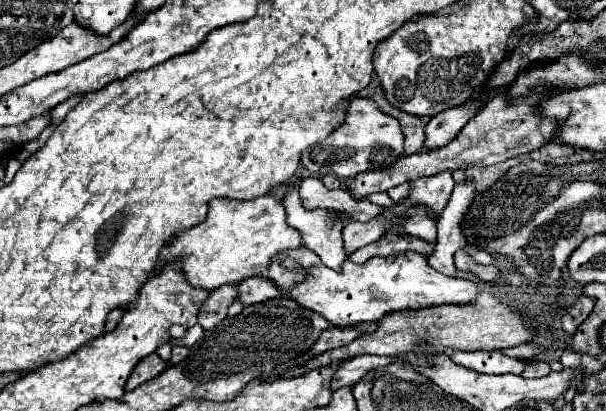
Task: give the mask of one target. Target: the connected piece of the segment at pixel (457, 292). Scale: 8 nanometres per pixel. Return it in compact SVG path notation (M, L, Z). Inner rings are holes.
M406 251L390 257L372 257L362 265L346 259L346 265L342 265L338 273L318 263L306 271L304 281L292 289L278 287L278 291L304 309L320 313L332 325L348 327L362 321L378 321L386 313L402 309L424 309L444 303L472 303L478 295L478 283L460 277L446 277L434 271L424 255Z

